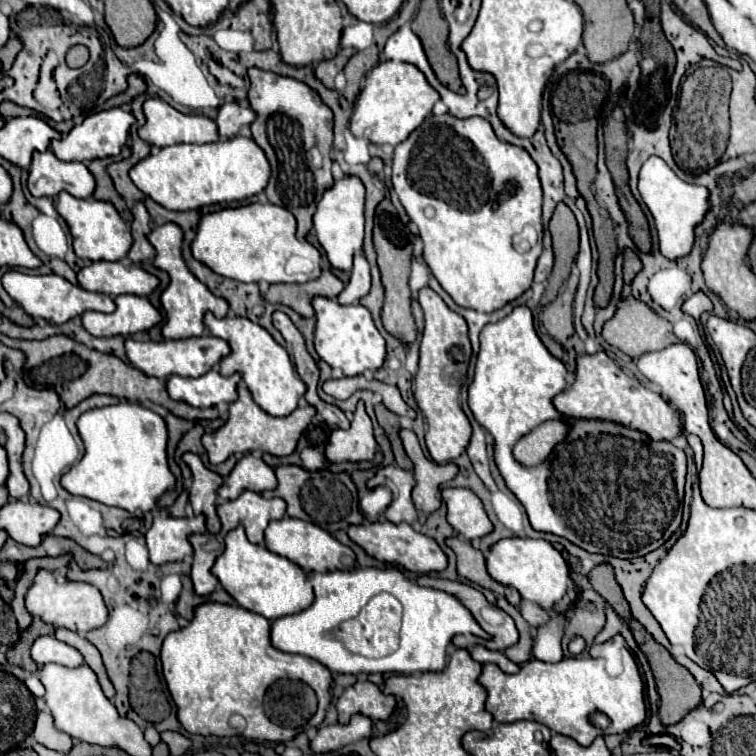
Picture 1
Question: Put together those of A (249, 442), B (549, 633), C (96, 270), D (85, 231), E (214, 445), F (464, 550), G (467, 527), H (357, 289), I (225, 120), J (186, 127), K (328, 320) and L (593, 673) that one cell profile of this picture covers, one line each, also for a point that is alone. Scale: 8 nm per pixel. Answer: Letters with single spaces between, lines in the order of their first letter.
A E
B
C
D
F
G
H
I
J
K
L

